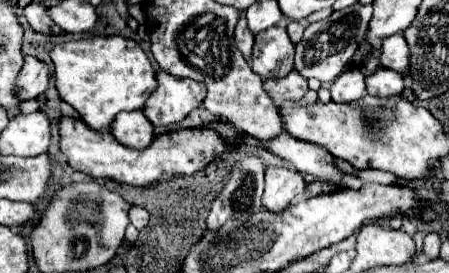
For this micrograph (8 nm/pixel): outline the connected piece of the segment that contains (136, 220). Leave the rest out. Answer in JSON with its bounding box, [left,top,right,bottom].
[130,207,150,229]

